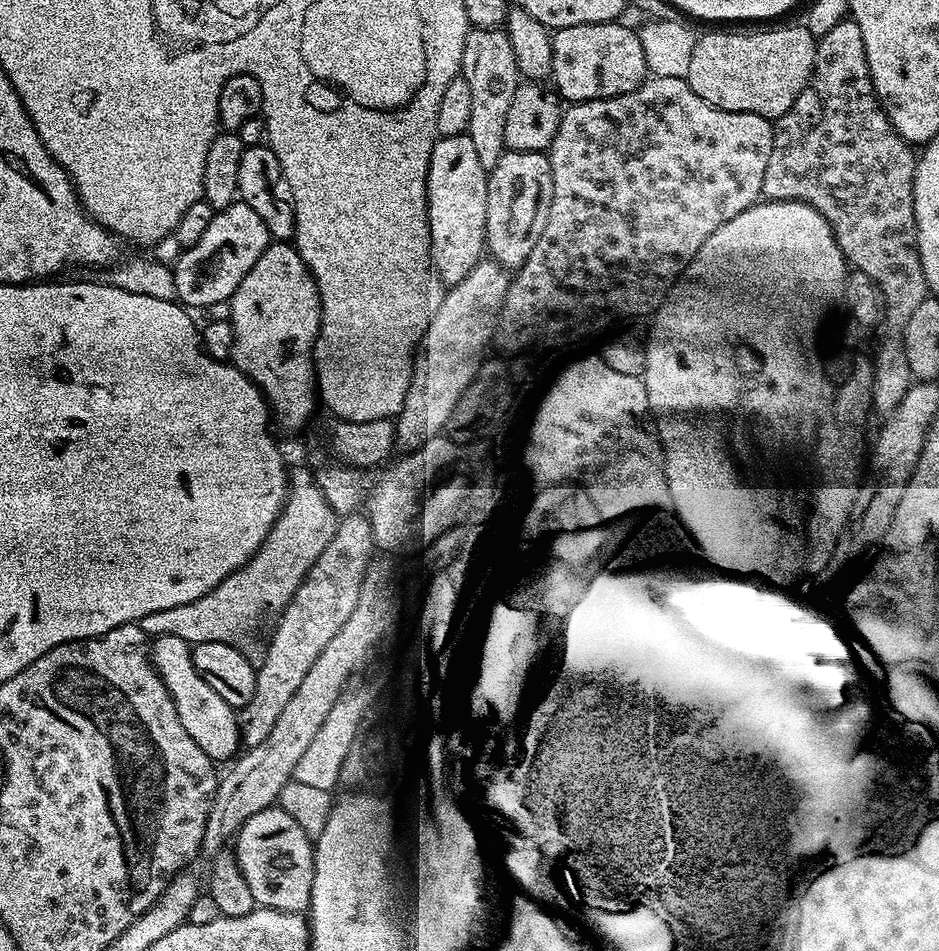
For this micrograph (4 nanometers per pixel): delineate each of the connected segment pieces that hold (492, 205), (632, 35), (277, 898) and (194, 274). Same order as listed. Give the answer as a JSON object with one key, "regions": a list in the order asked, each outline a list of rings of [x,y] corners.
{"regions":[[[[504,151],[488,174],[484,231],[487,255],[509,270],[523,266],[542,235],[542,226],[546,226],[553,194],[554,178],[545,153]]],[[[624,22],[611,24],[583,24],[582,26],[566,26],[552,32],[552,75],[555,91],[561,101],[581,104],[584,100],[601,100],[618,94],[626,94],[643,84],[649,75],[646,54],[642,50],[642,42],[635,31],[632,32]]],[[[279,806],[266,810],[258,810],[258,814],[250,814],[246,822],[238,829],[234,837],[235,862],[245,885],[250,888],[253,902],[261,908],[273,908],[283,912],[303,913],[308,907],[308,898],[312,889],[312,850],[313,841],[299,828],[298,821]]],[[[234,202],[219,209],[202,236],[187,245],[176,264],[171,265],[176,287],[175,299],[192,310],[231,301],[234,290],[238,290],[238,282],[246,278],[250,266],[258,262],[269,243],[270,237],[262,218],[258,218],[250,206]]]]}

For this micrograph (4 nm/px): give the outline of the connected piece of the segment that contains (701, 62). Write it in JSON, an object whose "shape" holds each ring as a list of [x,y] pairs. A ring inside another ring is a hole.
{"shape":[[[803,23],[765,32],[708,32],[697,35],[694,54],[690,54],[687,82],[710,106],[758,114],[770,121],[779,120],[812,81],[816,61],[817,37]]]}

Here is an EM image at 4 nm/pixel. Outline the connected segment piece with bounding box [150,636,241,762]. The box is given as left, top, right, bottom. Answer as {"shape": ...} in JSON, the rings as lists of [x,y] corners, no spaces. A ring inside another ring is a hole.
{"shape":[[[157,636],[150,644],[150,659],[174,702],[174,710],[178,710],[178,722],[182,722],[186,734],[198,742],[200,749],[212,761],[231,761],[241,743],[237,713],[226,702],[222,702],[222,698],[218,698],[218,694],[214,694],[206,682],[202,682],[192,665],[190,645],[182,638]]]}

